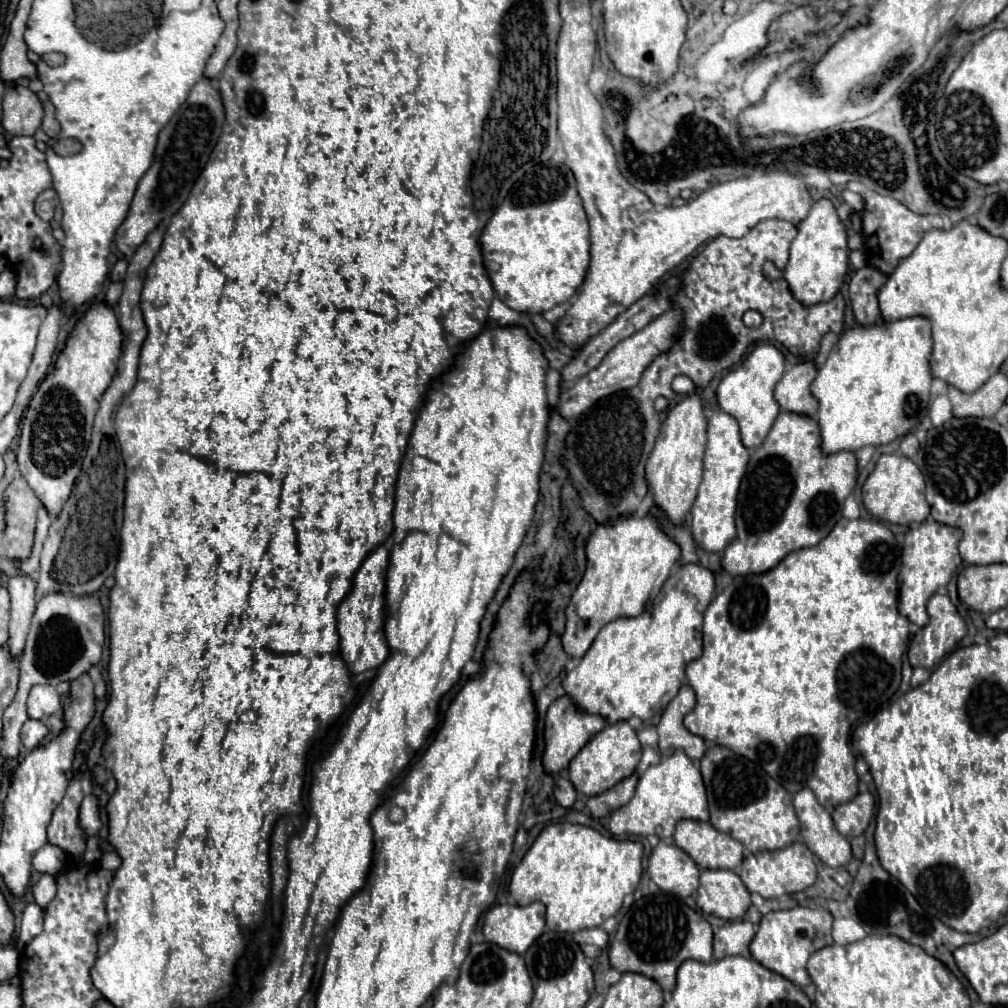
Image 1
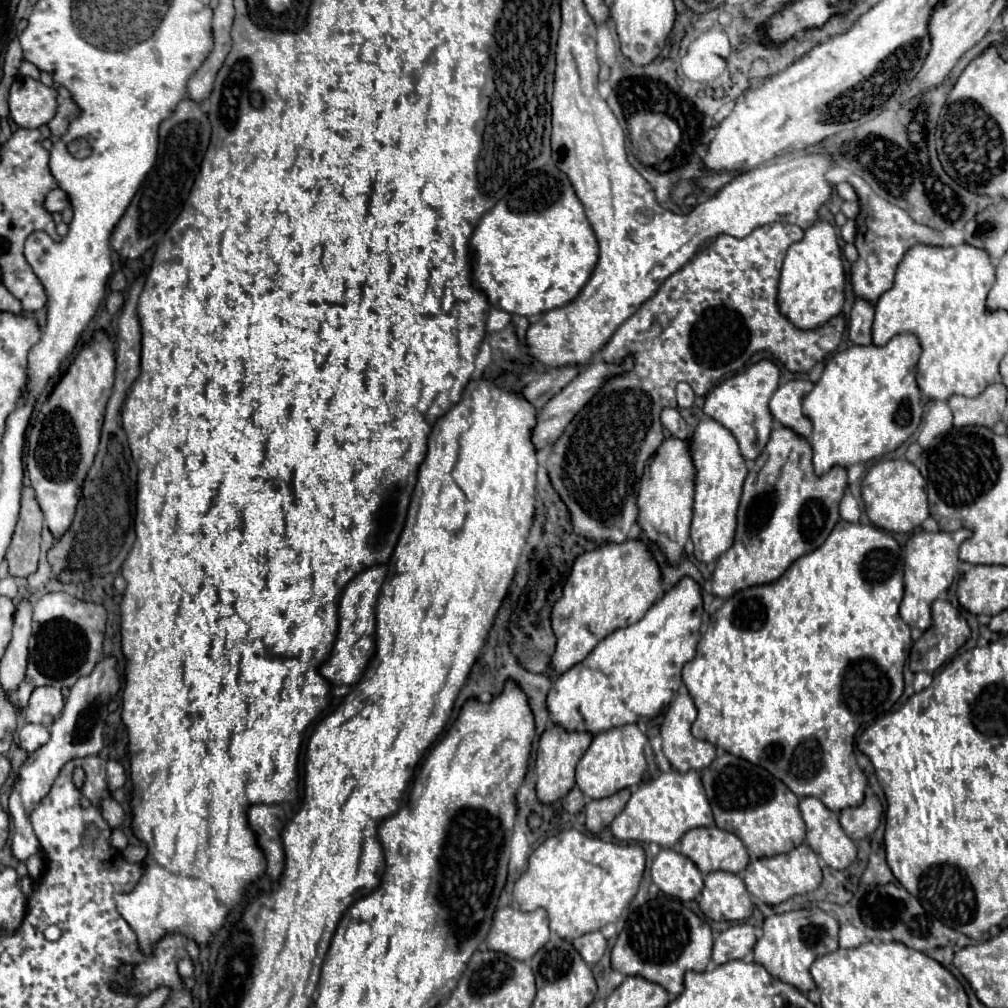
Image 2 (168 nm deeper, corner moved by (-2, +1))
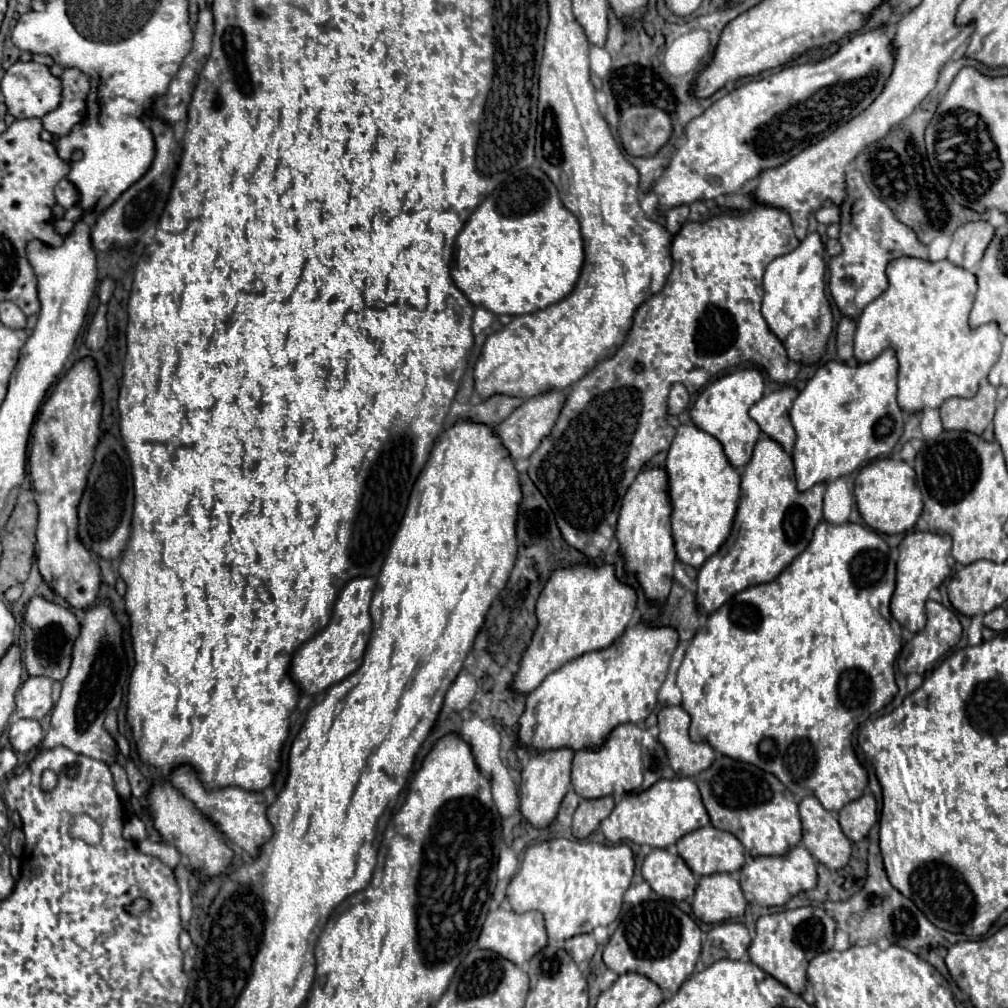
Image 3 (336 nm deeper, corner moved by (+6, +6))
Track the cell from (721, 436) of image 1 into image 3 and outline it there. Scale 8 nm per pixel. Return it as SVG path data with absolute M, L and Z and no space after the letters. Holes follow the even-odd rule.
M692 423L676 429L664 467L670 479L668 491L672 501L672 531L678 559L700 569L730 535L740 495L740 475L736 477L736 469L724 455L720 441L716 441L710 433L696 429Z

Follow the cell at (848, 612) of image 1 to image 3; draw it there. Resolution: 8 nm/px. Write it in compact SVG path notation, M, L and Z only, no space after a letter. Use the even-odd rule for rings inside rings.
M822 521L816 527L810 545L774 581L764 585L752 585L736 593L732 599L728 599L718 611L710 613L706 619L706 627L700 629L690 641L676 679L676 685L682 691L682 707L688 711L692 719L690 723L692 741L704 741L726 757L740 759L744 763L756 765L776 775L794 795L798 797L814 795L828 811L840 811L846 803L860 797L864 787L868 785L868 775L866 775L866 769L858 763L856 753L852 749L852 733L856 731L860 717L864 713L872 711L874 705L876 709L882 709L898 693L894 663L902 648L902 633L900 633L902 627L890 613L890 599L896 585L894 585L894 573L886 573L888 561L890 561L888 553L890 549L886 541L870 527L864 527L858 523L832 525L828 521Z

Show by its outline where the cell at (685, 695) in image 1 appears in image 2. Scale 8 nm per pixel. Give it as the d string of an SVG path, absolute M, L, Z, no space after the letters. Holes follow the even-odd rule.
M678 694L672 700L672 704L670 704L670 708L668 708L666 716L664 716L664 724L660 728L662 730L662 750L664 750L664 756L670 760L672 768L682 772L682 774L688 772L688 770L700 772L706 766L710 766L710 762L716 758L716 746L712 746L710 742L702 742L702 740L692 736L690 726L692 726L694 720L696 720L696 706L694 706L692 698L688 694Z

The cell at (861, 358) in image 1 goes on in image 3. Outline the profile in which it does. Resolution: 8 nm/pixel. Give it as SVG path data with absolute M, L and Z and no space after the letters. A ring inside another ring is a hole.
M892 347L884 349L876 359L868 363L848 365L844 361L828 361L816 369L814 377L806 383L790 409L790 421L796 429L796 445L792 457L796 469L796 485L800 491L806 491L820 481L830 483L840 475L852 473L874 457L892 451L904 431L904 411L896 401L896 381L898 359Z

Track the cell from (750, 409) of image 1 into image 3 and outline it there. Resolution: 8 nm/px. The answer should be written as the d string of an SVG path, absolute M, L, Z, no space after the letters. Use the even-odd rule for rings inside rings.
M740 369L734 373L728 373L716 381L712 381L696 399L696 403L690 409L690 417L696 427L702 431L714 435L728 457L728 461L734 467L742 467L750 461L754 445L760 437L760 429L756 429L756 421L748 417L748 409L760 401L764 395L764 377L758 369Z

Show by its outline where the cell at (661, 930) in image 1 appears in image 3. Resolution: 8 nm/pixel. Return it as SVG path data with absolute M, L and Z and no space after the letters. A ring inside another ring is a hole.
M654 899L632 907L622 917L618 929L604 947L604 963L618 975L634 971L652 979L660 989L676 993L680 985L694 973L700 949L702 949L700 927L672 901Z

